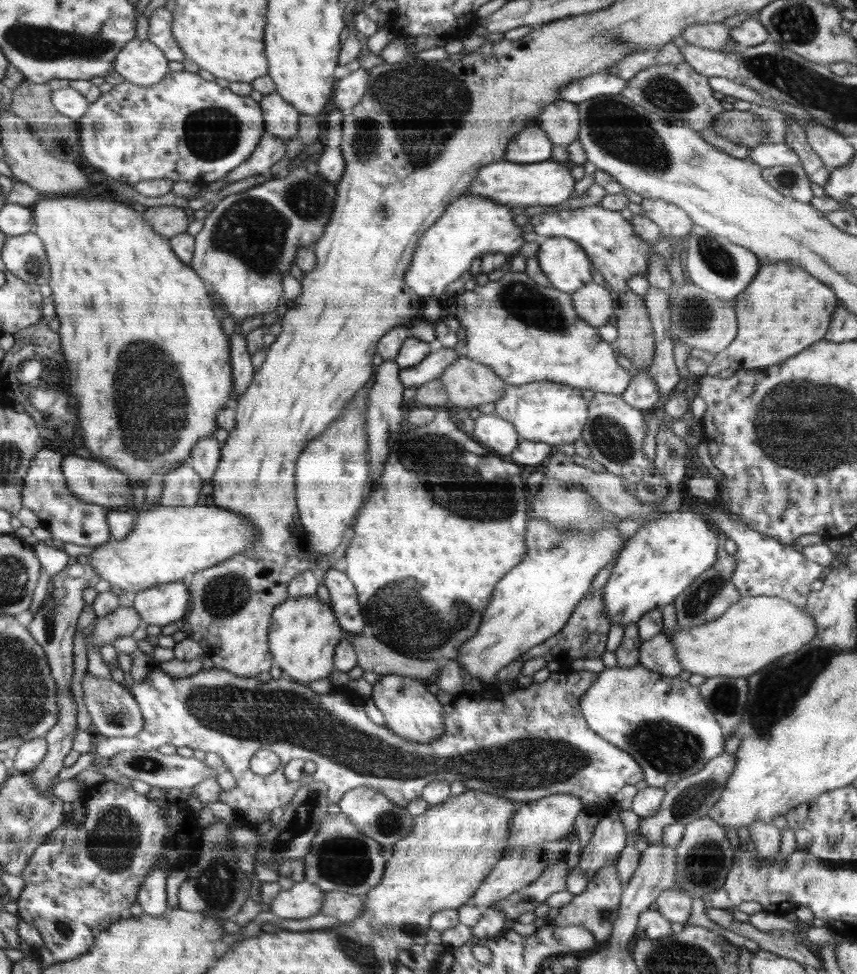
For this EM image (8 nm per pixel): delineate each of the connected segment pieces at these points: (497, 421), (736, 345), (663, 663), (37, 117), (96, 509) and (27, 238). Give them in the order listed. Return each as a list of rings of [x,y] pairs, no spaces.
[[[494,413],[482,414],[475,420],[472,438],[500,455],[512,454],[522,440],[512,423]]]
[[[784,262],[761,265],[748,288],[736,296],[734,310],[738,316],[737,336],[727,348],[715,355],[713,361],[708,364],[705,375],[716,377],[720,370],[766,368],[800,354],[806,346],[812,346],[814,342],[824,339],[830,325],[830,316],[836,310],[838,302],[828,286],[824,286],[802,268],[797,268],[797,265]]]
[[[662,632],[651,640],[642,642],[639,650],[639,664],[649,665],[652,671],[669,677],[680,676],[682,672],[682,664],[676,658],[674,646],[670,644],[669,637]]]
[[[27,80],[26,83],[21,83],[12,90],[10,111],[31,127],[32,133],[40,139],[42,147],[52,156],[62,162],[74,162],[78,156],[82,155],[80,134],[75,126],[78,120],[57,112],[52,104],[51,95],[52,92],[46,83],[36,84]]]
[[[44,448],[32,459],[24,483],[24,508],[30,508],[38,516],[41,526],[50,530],[57,544],[71,543],[80,546],[102,545],[109,540],[110,531],[106,515],[110,508],[81,501],[66,485],[62,474],[62,460],[66,451]]]
[[[36,233],[10,238],[2,250],[6,271],[28,284],[49,284],[51,268],[44,245]]]

